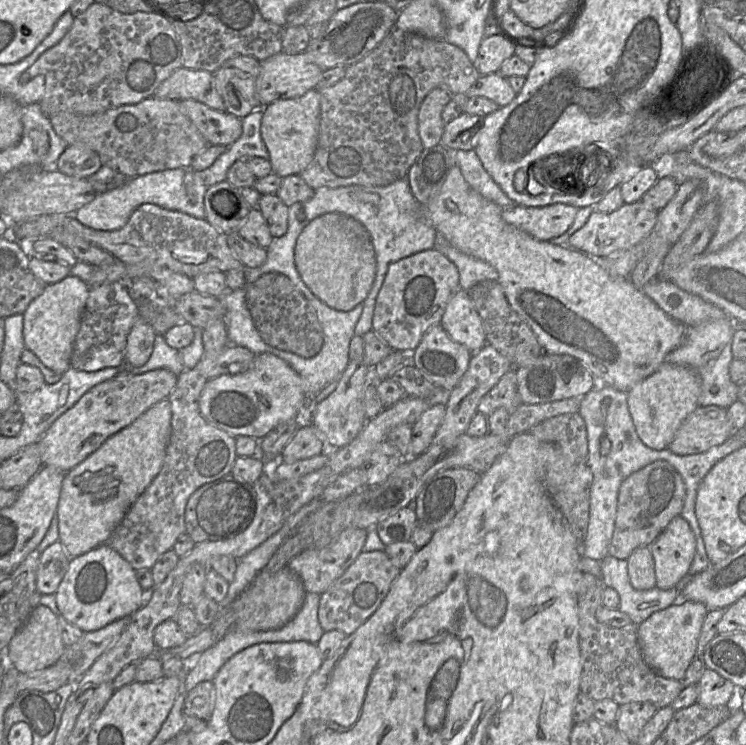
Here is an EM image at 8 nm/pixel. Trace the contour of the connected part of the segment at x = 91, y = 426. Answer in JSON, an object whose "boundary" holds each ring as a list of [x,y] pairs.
{"boundary":[[[161,368],[143,374],[123,371],[87,391],[80,400],[49,427],[38,441],[44,466],[55,466],[68,472],[96,451],[109,437],[133,423],[140,415],[157,402],[168,398],[177,384],[178,376],[169,369]]]}

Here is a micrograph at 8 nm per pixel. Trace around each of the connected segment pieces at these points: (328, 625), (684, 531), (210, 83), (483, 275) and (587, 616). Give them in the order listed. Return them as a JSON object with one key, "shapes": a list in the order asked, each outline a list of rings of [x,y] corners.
{"shapes":[[[[384,550],[362,551],[344,574],[320,595],[318,620],[324,632],[338,630],[346,636],[354,633],[378,609],[400,572]]],[[[676,516],[649,547],[654,560],[656,587],[668,590],[687,574],[694,558],[696,539],[688,522]]],[[[181,67],[175,70],[155,90],[153,97],[176,101],[192,99],[217,111],[226,111],[218,93],[214,75],[204,70]]],[[[436,234],[434,249],[452,261],[459,271],[460,288],[468,290],[475,284],[485,280],[498,280],[497,270],[487,262],[467,255],[441,234]]],[[[603,583],[594,585],[584,595],[582,601],[579,601],[577,595],[579,646],[582,661],[580,691],[593,701],[610,699],[618,705],[630,702],[650,702],[658,709],[671,705],[684,687],[678,680],[658,675],[645,663],[638,645],[636,627],[613,628],[597,621],[595,613],[602,605],[602,593],[605,587]]]]}

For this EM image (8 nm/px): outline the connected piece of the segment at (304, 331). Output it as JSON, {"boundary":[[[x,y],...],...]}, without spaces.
{"boundary":[[[265,273],[245,285],[246,305],[265,343],[304,358],[315,356],[323,345],[323,333],[314,308],[291,280],[280,273]]]}

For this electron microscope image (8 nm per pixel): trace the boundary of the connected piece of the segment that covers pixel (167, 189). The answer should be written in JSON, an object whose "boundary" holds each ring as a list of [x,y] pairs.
{"boundary":[[[175,168],[135,176],[122,186],[99,193],[91,202],[82,206],[72,215],[84,226],[104,231],[121,229],[137,207],[148,203],[167,210],[183,212],[198,219],[205,219],[204,202],[192,204],[188,199],[184,184],[186,171],[183,168]]]}

